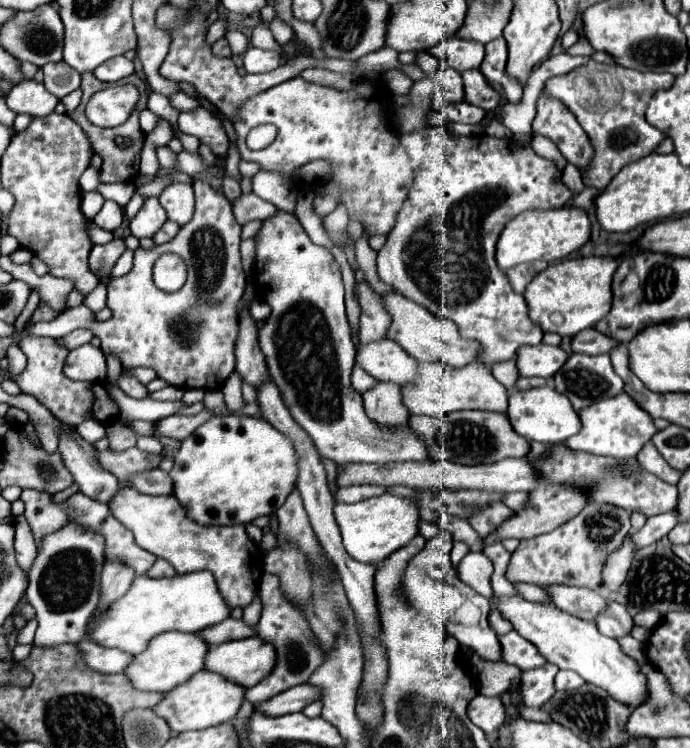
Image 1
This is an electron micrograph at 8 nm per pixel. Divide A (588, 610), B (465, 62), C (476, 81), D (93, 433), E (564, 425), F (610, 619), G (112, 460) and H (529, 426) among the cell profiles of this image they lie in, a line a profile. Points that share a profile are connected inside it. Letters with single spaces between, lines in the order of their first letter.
A
B
C
D
E H
F
G

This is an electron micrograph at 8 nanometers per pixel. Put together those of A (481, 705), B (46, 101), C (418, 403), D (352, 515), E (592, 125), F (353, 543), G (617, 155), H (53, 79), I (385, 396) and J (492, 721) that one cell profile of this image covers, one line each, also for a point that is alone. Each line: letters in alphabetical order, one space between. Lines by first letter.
A J
B
C
D F
E G
H
I

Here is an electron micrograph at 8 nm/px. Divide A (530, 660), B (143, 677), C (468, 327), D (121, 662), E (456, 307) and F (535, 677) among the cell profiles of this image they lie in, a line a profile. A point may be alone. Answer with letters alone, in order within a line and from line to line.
A
B
C E
D
F

